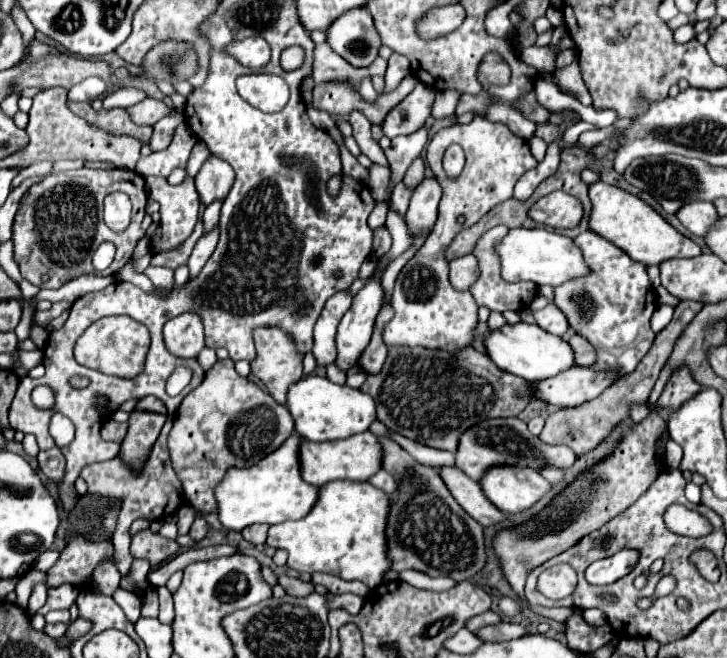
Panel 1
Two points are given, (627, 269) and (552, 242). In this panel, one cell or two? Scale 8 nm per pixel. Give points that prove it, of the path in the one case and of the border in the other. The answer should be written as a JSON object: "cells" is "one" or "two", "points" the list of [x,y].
{"cells":"two","points":[[554,288],[593,274],[589,264],[586,263],[582,248],[578,247],[574,239]]}

